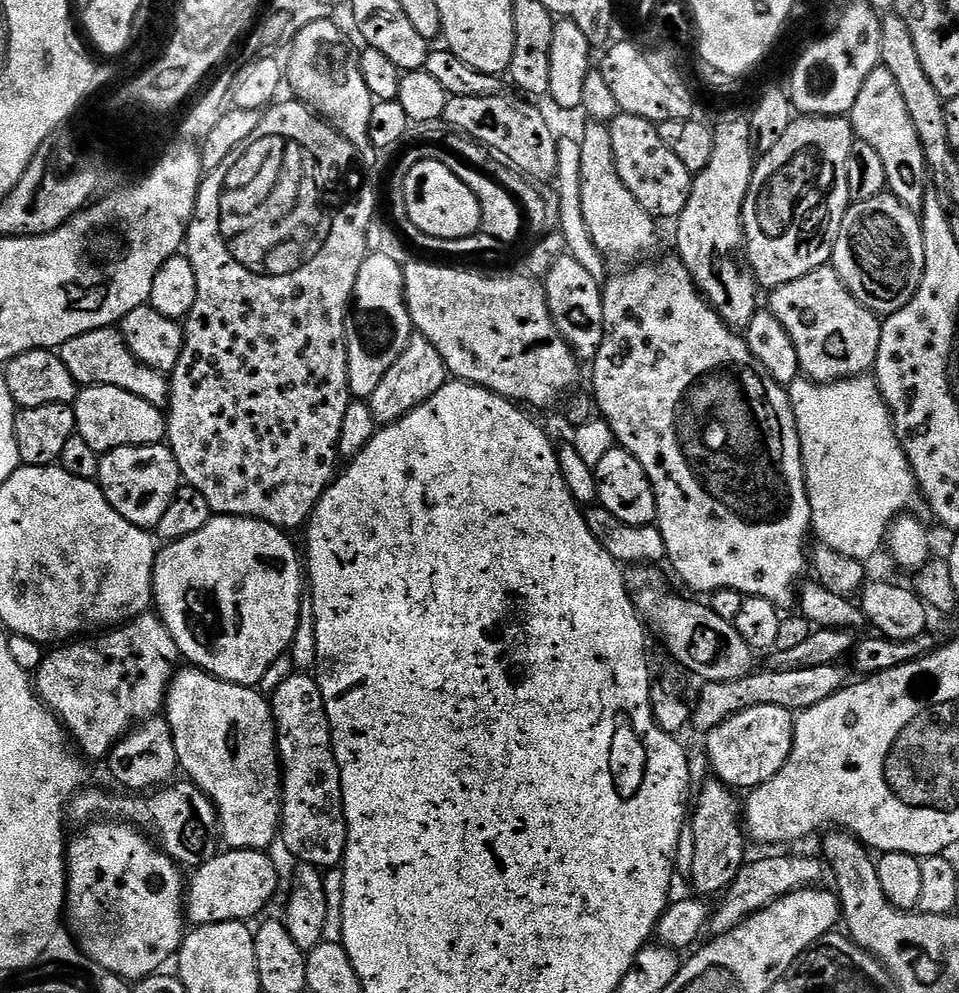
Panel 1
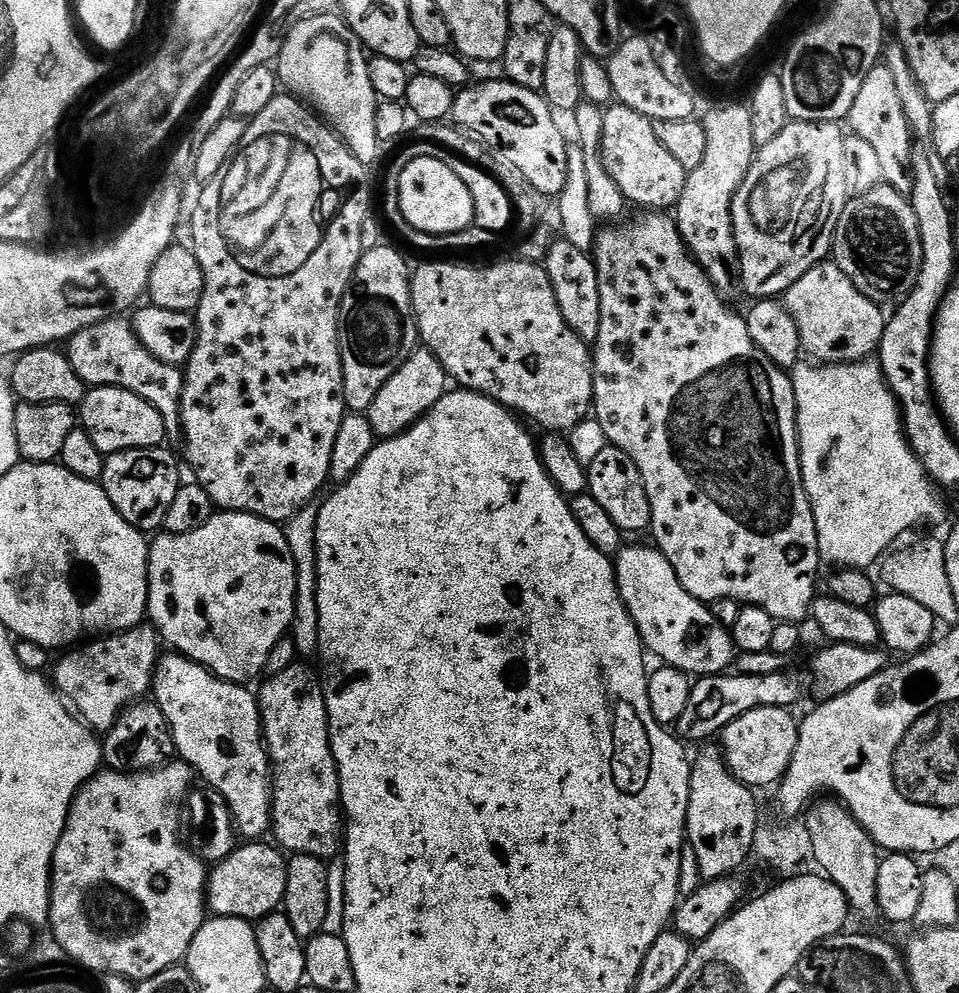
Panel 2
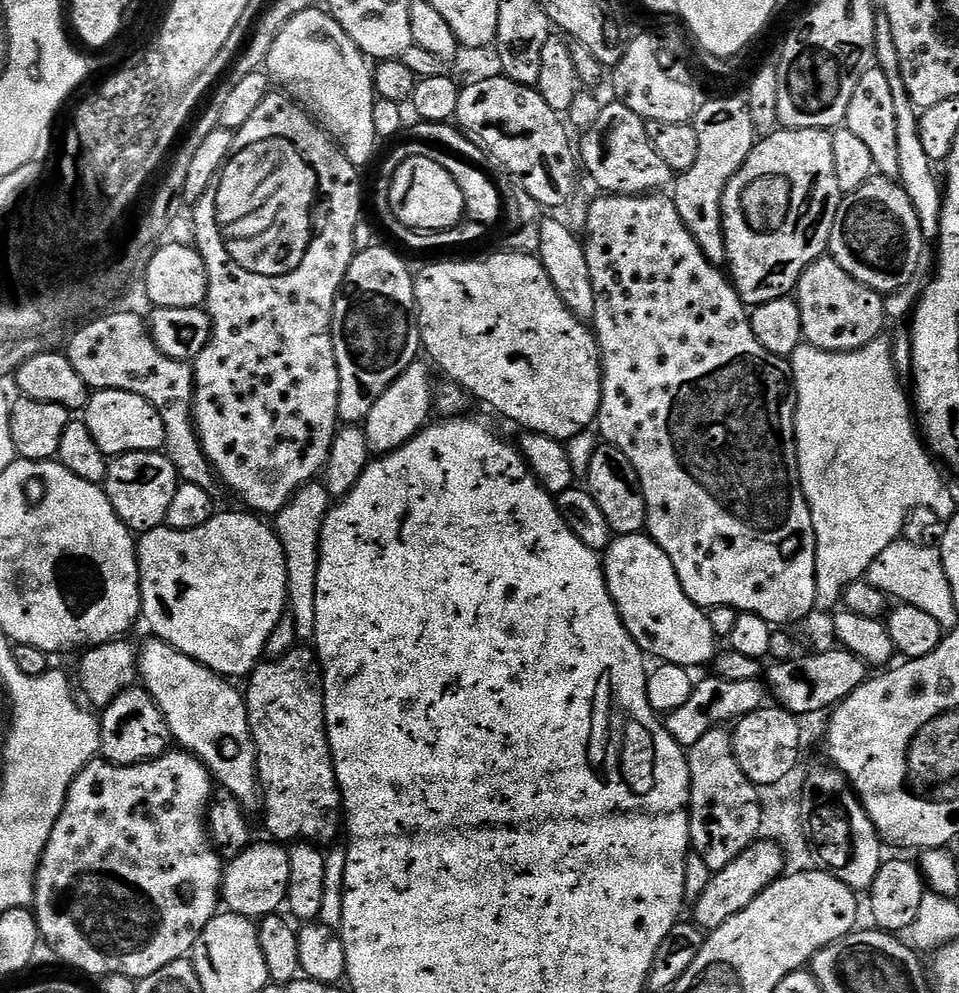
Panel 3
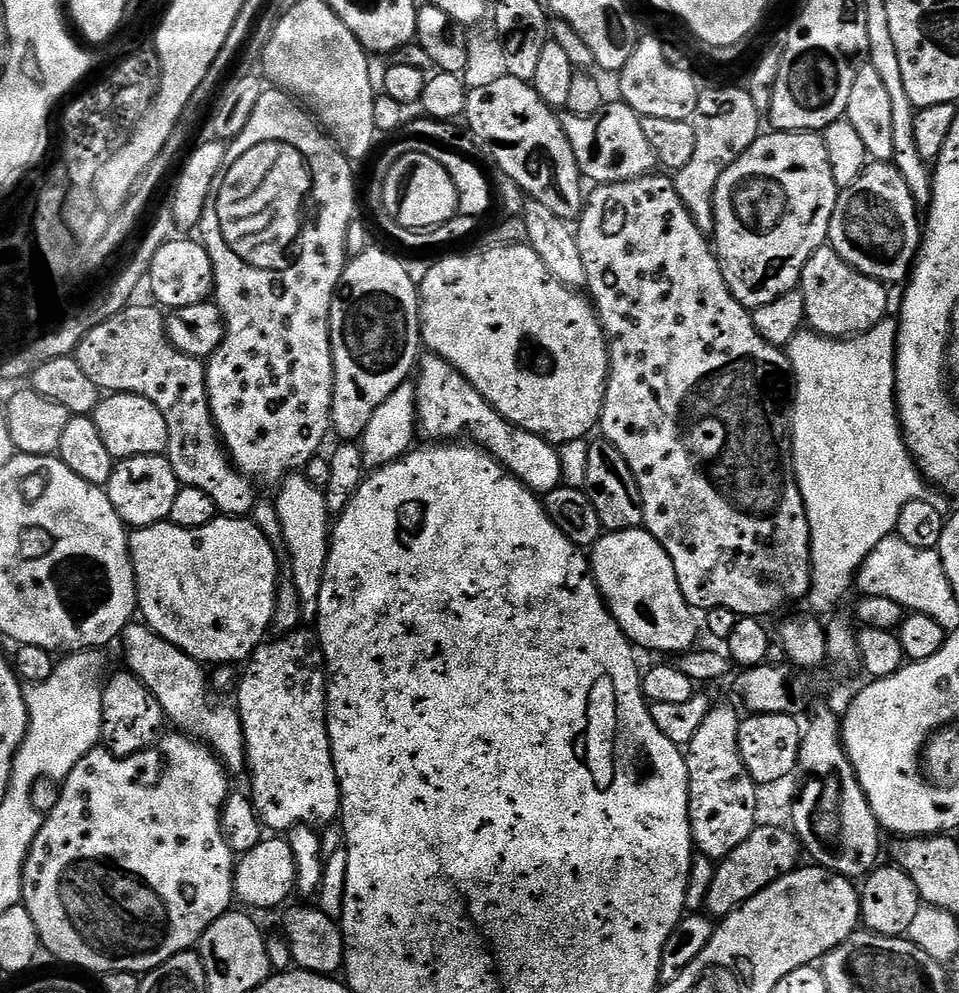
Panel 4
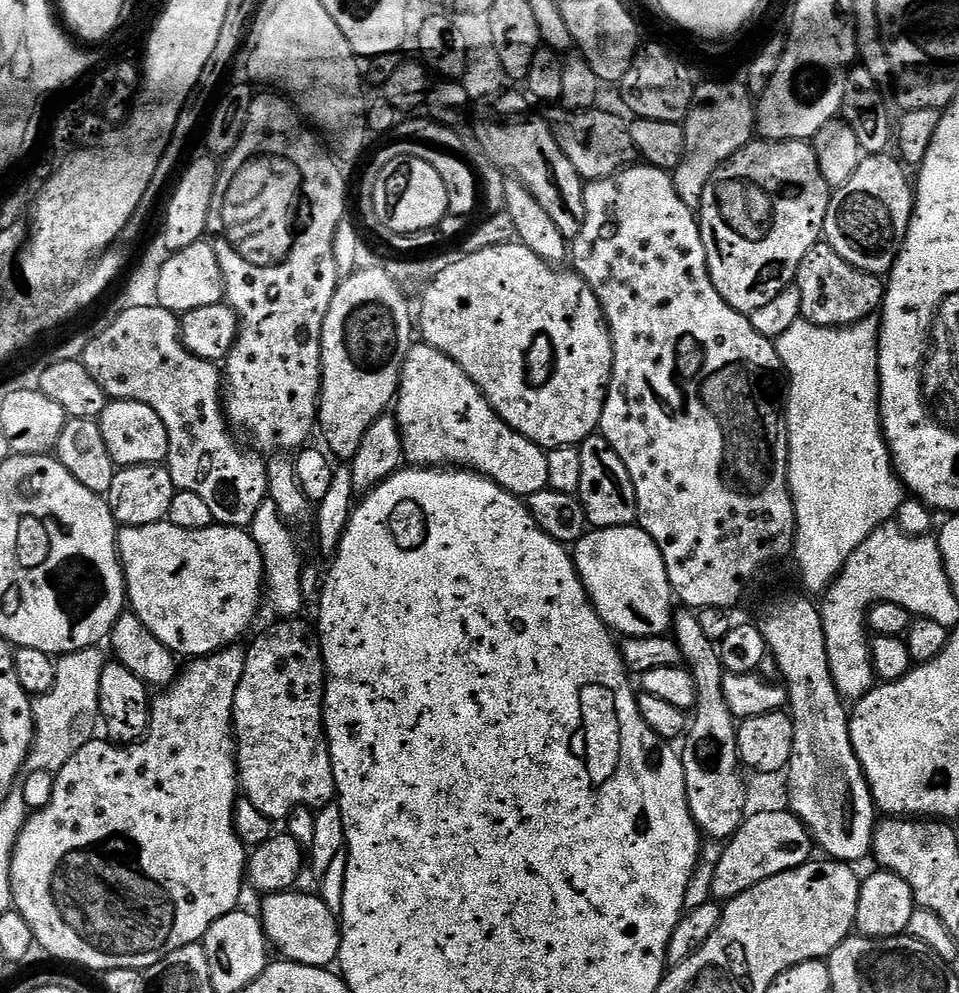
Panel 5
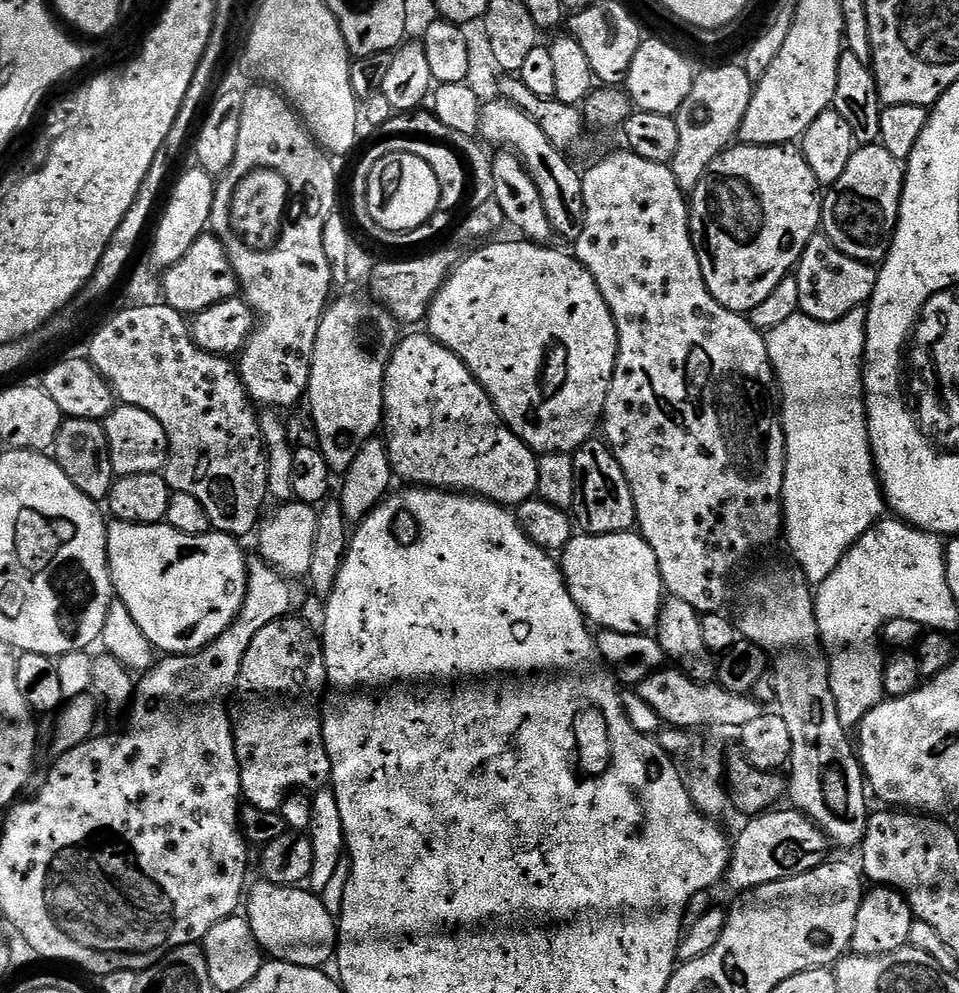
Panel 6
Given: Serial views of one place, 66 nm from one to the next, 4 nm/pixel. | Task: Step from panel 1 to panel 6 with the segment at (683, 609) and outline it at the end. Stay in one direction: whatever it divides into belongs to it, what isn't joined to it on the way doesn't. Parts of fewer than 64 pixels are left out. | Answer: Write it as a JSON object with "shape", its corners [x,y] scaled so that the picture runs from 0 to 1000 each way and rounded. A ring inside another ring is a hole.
{"shape":[[[662,535],[627,540],[597,539],[595,546],[583,557],[582,567],[594,594],[594,602],[599,602],[599,606],[607,614],[609,623],[623,633],[651,638],[676,638],[688,625],[688,609],[694,603],[694,593],[690,586],[690,578],[686,574],[686,562],[682,562],[682,554],[678,554],[670,540]]]}

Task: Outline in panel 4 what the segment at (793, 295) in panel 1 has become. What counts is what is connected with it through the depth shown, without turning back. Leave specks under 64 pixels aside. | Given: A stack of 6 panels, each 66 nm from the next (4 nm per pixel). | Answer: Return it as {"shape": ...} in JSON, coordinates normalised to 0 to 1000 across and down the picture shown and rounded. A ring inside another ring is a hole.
{"shape":[[[865,248],[855,250],[843,261],[834,277],[832,293],[836,296],[842,329],[852,338],[870,342],[897,338],[927,317],[927,291],[923,286],[891,272]]]}

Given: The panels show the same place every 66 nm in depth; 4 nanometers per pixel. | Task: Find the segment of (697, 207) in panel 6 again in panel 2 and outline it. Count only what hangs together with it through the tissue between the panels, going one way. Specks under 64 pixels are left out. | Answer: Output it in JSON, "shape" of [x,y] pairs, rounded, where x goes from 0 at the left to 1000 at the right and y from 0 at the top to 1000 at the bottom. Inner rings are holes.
{"shape":[[[824,123],[799,147],[789,149],[782,171],[770,187],[763,204],[763,227],[767,255],[772,257],[772,285],[784,300],[813,300],[849,268],[860,265],[868,253],[874,220],[884,206],[878,147],[882,133],[875,124]]]}

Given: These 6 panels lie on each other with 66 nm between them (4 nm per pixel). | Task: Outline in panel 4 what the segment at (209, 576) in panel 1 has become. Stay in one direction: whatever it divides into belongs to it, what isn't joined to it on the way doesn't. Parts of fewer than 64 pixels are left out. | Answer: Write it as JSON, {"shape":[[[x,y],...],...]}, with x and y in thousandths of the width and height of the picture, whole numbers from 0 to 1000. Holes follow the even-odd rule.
{"shape":[[[226,519],[225,523],[220,524],[215,530],[206,530],[205,532],[191,532],[185,528],[172,526],[141,533],[133,541],[133,557],[138,560],[138,573],[142,579],[142,606],[149,627],[163,635],[173,647],[186,651],[198,663],[208,665],[210,670],[246,671],[246,668],[249,670],[251,667],[258,666],[259,662],[272,649],[276,648],[284,630],[284,623],[288,617],[290,583],[288,584],[288,556],[284,552],[287,552],[285,545],[278,544],[262,523],[244,520]]]}

